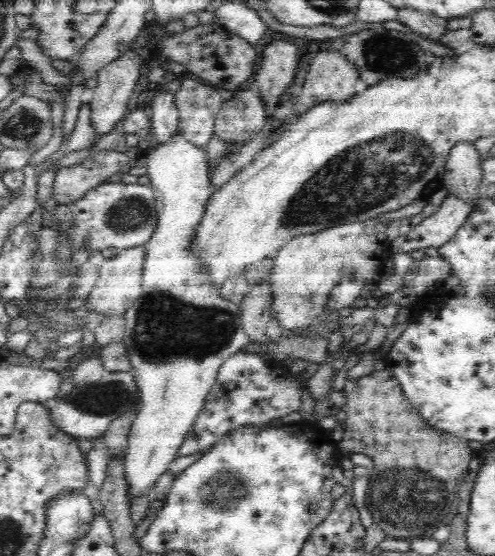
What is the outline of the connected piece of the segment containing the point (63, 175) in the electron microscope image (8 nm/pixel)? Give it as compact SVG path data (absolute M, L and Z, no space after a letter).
M102 150L75 167L64 167L56 171L54 179L54 201L59 204L81 200L93 188L112 175L129 168L133 155L129 152Z

